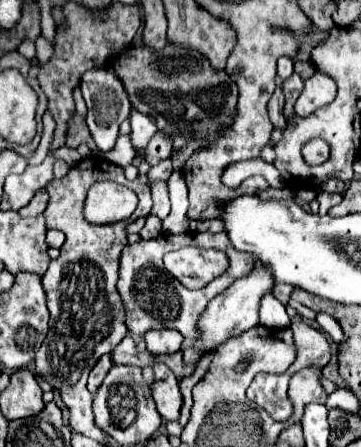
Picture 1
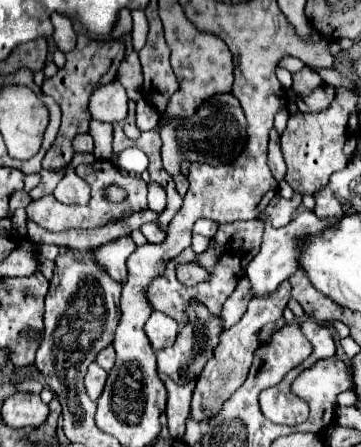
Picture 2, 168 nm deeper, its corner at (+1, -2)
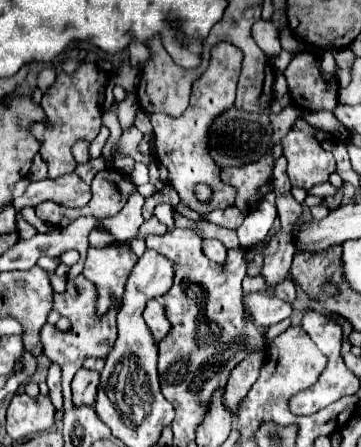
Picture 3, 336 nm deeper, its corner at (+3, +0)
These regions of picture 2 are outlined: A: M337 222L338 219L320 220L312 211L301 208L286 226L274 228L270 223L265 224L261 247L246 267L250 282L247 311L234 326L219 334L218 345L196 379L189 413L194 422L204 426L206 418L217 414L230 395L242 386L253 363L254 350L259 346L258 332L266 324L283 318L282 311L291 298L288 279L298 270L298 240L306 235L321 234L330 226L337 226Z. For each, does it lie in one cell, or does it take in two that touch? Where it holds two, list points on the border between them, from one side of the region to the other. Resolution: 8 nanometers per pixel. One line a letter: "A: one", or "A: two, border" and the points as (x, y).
A: two, border (287, 282), (283, 282), (269, 295), (253, 298), (250, 301)

